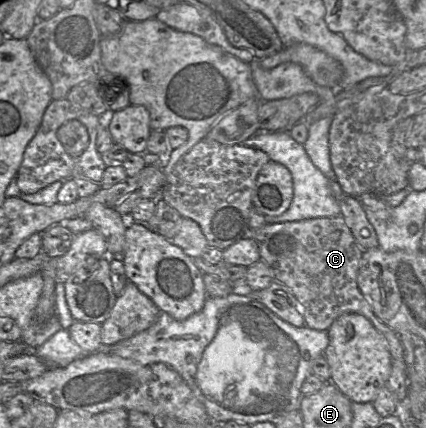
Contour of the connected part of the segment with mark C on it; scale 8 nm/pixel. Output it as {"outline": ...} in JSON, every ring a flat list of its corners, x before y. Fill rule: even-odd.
{"outline":[[342,215,266,223,251,232,259,246,260,260,272,271,274,281,286,285,299,302,305,325,327,331,336,318,345,313,365,316,387,342,392,361,404,361,399,334,384,324,361,293,357,275,363,249,358,245]]}

